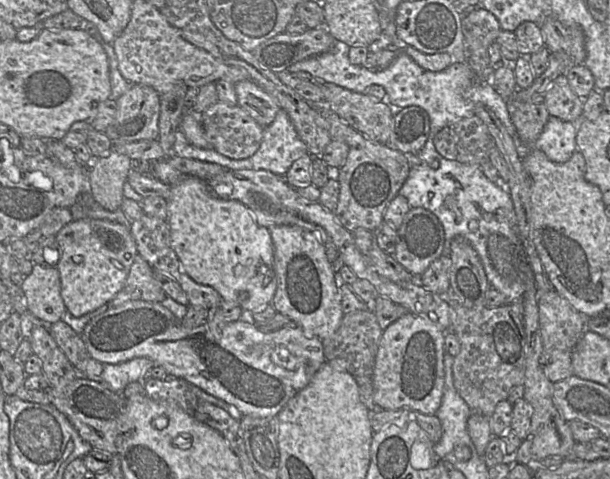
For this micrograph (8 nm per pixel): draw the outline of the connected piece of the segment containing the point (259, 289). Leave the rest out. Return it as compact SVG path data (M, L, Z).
M191 175L172 185L171 196L165 200L171 246L195 282L213 287L223 300L237 303L245 314L272 303L277 276L270 229L258 224L243 203L217 197L204 180Z

